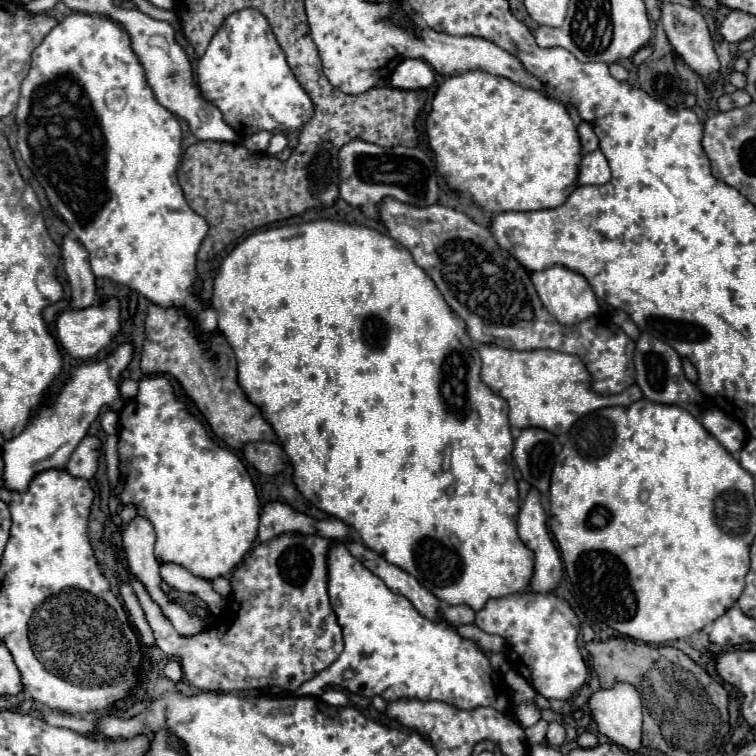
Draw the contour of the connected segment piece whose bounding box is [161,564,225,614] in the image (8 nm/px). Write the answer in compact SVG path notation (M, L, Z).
M161 564L161 576L171 588L177 588L181 592L195 594L197 598L201 598L213 614L219 614L223 610L225 598L221 594L217 594L207 580L193 576L191 572L187 572L185 568L181 568L177 564Z

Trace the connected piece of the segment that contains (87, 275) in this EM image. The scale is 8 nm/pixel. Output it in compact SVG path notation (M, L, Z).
M65 236L61 244L61 256L71 284L71 306L87 308L95 304L95 276L83 244L71 236Z

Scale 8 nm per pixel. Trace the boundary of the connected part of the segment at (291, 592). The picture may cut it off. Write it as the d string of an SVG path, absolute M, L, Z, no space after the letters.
M285 532L271 542L257 544L249 556L237 566L231 574L231 596L229 602L237 606L227 606L225 612L201 634L195 634L193 640L173 642L173 626L163 616L161 608L149 598L143 584L131 576L131 586L141 602L145 618L153 630L157 646L179 658L183 676L189 684L211 690L211 692L239 692L239 690L265 690L279 686L285 692L295 692L303 682L317 676L343 652L343 636L329 604L327 596L327 550L331 540L323 536L309 536L299 532Z

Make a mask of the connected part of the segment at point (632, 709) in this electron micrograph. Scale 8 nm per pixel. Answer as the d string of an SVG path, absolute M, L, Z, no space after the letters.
M617 682L615 686L603 690L599 688L589 696L589 712L597 724L597 730L605 734L611 742L625 746L627 750L639 750L641 748L641 698L635 686L627 682Z

